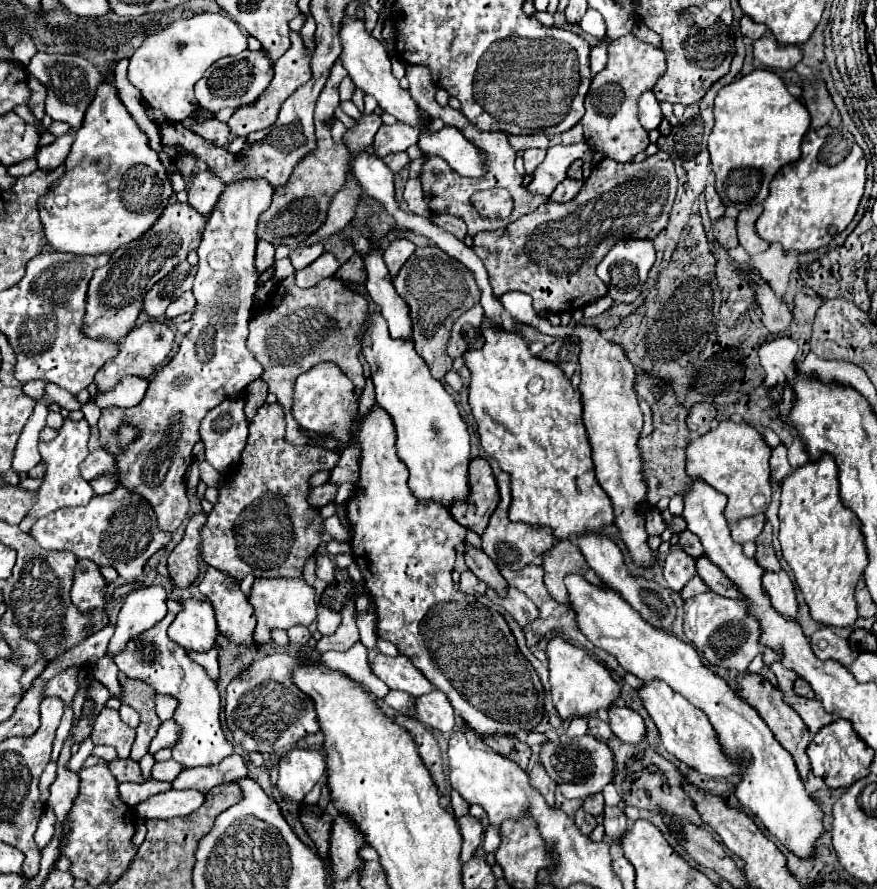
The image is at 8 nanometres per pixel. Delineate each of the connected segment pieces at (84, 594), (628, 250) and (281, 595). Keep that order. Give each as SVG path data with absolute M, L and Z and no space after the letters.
M78 559L70 599L82 613L90 613L92 609L106 611L106 579L94 561Z
M622 241L608 251L596 273L606 283L614 303L632 303L642 293L654 259L656 251L650 241Z
M298 577L298 579L254 579L248 601L254 607L256 617L258 617L258 625L254 629L254 643L260 647L270 645L274 641L272 639L274 629L288 631L294 625L310 627L318 617L316 589L310 587L304 577Z

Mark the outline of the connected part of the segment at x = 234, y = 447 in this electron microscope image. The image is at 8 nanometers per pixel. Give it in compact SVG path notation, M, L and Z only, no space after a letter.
M224 399L200 423L200 437L206 445L206 461L220 473L238 463L248 437L248 421L244 417L244 399Z

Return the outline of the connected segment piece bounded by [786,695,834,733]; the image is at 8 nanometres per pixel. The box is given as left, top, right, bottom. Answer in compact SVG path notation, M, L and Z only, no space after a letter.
M788 695L786 701L794 707L794 711L802 717L802 721L806 723L806 727L810 729L810 733L818 733L824 725L834 721L832 713L826 713L822 703L818 699L802 699L796 695Z

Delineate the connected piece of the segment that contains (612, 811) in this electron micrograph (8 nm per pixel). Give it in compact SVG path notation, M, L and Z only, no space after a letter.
M606 807L604 809L604 827L606 827L608 841L618 843L618 839L622 839L622 831L626 831L626 827L628 827L628 819L618 807Z

